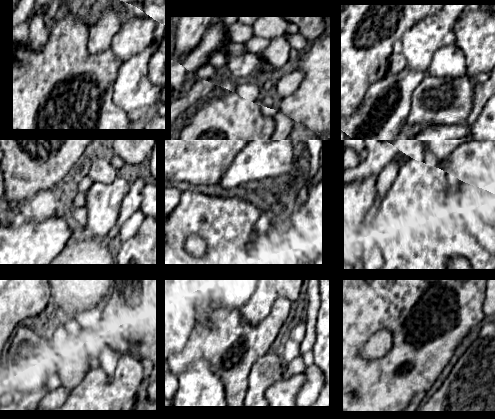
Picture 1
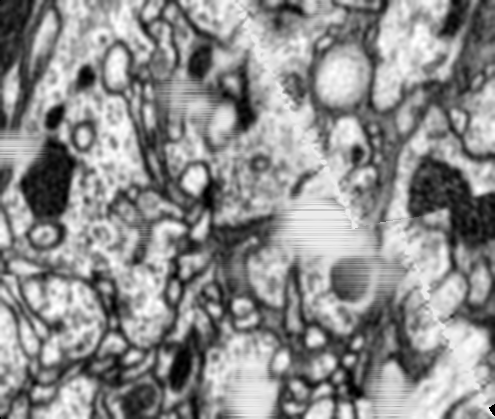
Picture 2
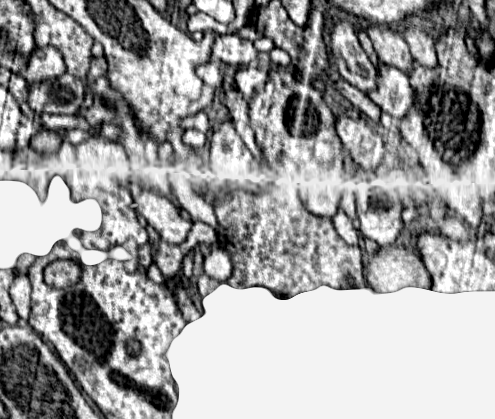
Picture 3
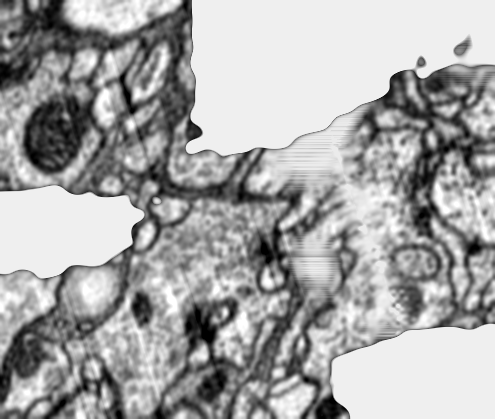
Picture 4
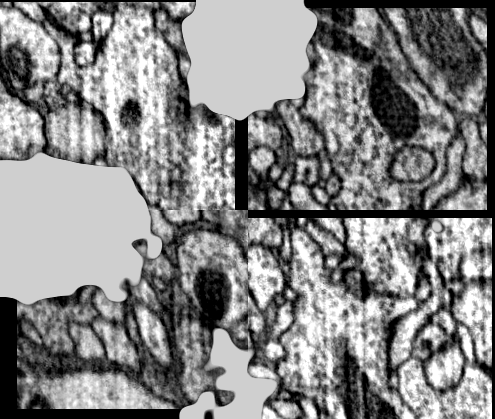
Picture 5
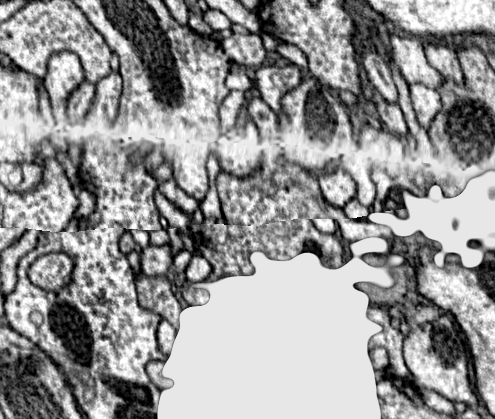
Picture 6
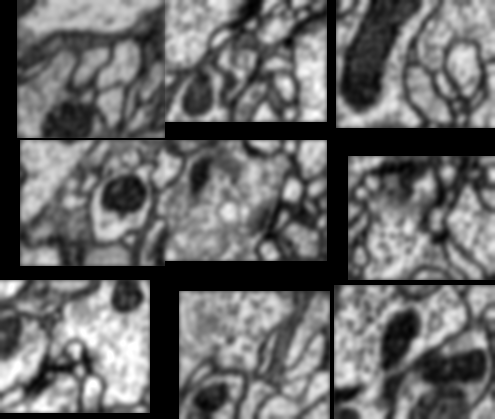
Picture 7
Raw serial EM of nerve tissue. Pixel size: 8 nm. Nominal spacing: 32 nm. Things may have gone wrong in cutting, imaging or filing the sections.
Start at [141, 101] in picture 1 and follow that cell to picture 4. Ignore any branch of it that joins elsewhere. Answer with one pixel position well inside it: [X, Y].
[110, 104]

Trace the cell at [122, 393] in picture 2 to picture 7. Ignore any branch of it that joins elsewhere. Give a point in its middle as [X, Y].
[442, 82]

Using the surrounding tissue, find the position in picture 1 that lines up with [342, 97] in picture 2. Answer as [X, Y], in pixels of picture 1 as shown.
[90, 252]

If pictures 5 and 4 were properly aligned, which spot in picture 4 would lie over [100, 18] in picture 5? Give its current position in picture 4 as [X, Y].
[107, 405]

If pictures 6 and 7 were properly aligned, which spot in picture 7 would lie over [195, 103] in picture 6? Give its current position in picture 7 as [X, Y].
[322, 83]

